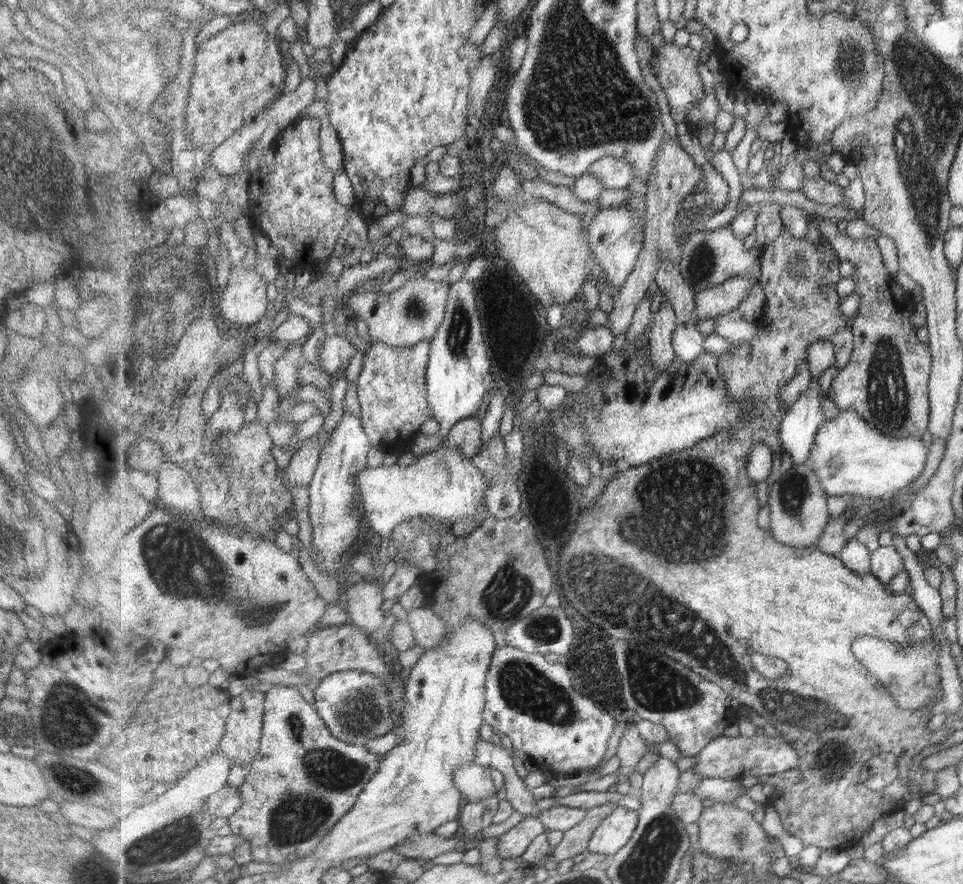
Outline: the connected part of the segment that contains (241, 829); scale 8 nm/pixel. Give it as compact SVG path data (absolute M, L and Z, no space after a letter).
M277 684L266 692L266 709L261 746L252 769L240 788L243 806L229 820L232 833L250 842L252 858L267 864L287 864L310 855L332 832L343 816L356 806L359 796L379 771L382 758L367 748L347 744L329 730L314 706L301 695L298 686Z

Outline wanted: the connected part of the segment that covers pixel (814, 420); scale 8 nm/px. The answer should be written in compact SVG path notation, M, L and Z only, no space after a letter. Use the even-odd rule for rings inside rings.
M812 377L812 381L808 386L808 390L797 400L793 405L789 406L788 414L783 419L780 437L783 443L783 448L791 454L795 464L802 465L810 458L813 445L816 442L816 436L819 429L826 423L828 418L825 412L821 410L821 403L823 403L823 396L821 394L821 384L819 384L819 377Z

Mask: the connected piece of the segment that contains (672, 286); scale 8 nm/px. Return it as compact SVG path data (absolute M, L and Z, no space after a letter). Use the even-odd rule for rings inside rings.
M663 261L655 280L659 290L675 310L680 325L695 323L695 290L685 281L680 265Z

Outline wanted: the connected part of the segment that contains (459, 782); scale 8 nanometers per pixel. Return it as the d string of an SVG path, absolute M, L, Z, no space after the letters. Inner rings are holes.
M473 761L457 767L453 782L463 792L465 801L470 803L490 799L496 796L499 789L499 781L489 776L487 768Z

